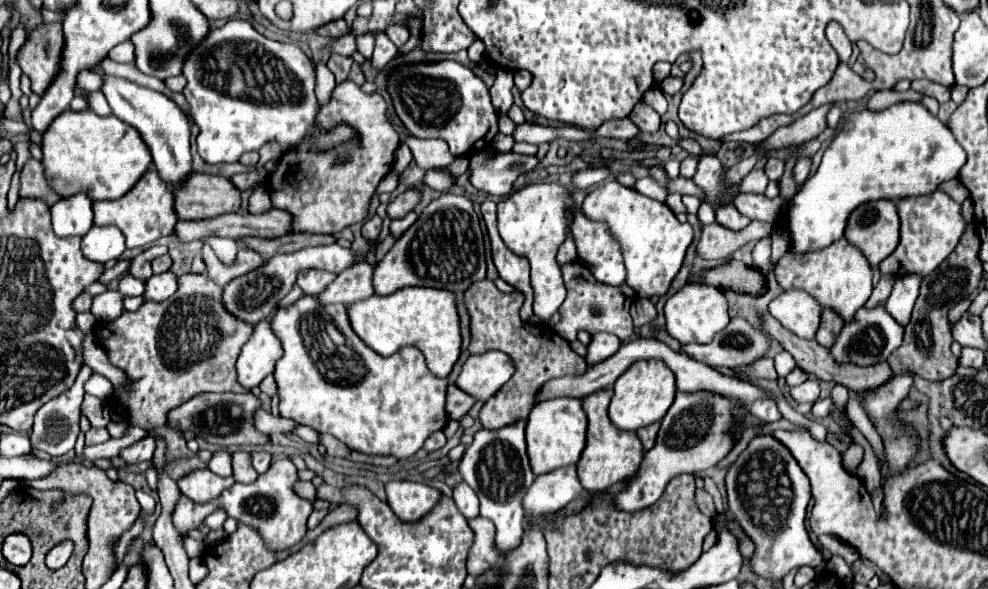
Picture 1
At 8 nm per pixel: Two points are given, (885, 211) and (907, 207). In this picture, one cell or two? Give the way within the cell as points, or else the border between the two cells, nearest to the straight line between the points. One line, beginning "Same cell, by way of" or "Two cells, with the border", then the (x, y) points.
Two cells, with the border (879, 266), (882, 260), (885, 260), (892, 254), (899, 242), (900, 219), (895, 201)

